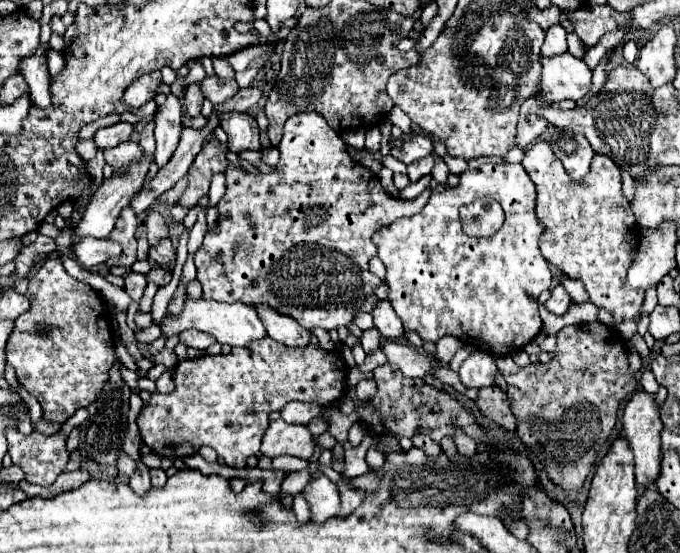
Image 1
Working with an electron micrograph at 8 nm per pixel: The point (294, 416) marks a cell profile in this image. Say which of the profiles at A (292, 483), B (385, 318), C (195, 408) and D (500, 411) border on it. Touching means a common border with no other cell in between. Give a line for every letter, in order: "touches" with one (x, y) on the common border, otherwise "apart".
A: apart
B: apart
C: touches (303, 401)
D: apart

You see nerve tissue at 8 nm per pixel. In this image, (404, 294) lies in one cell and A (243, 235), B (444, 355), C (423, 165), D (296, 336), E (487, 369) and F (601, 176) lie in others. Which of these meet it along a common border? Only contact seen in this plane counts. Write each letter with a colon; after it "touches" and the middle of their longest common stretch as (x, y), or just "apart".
A: touches (396, 220)
B: touches (452, 336)
C: apart
D: apart
E: touches (487, 352)
F: touches (534, 212)

